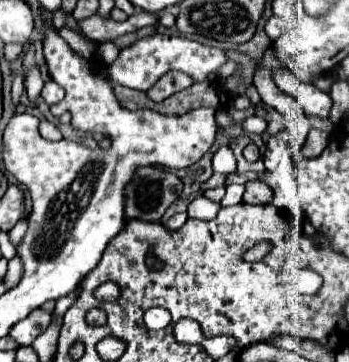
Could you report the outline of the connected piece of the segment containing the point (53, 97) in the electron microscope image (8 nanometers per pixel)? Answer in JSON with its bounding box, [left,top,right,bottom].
[42,80,64,106]

